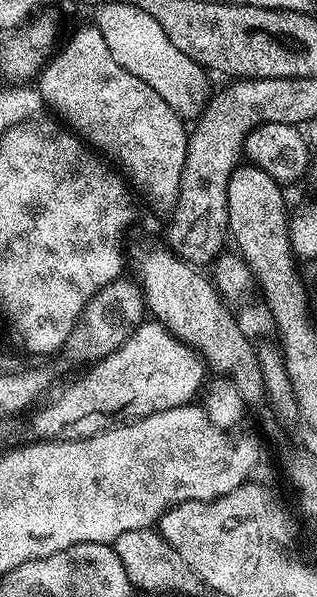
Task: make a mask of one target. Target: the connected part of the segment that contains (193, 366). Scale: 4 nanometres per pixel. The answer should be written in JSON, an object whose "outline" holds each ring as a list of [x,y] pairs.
{"outline":[[[158,321],[140,323],[138,329],[112,355],[99,360],[90,369],[91,373],[77,383],[71,384],[62,399],[40,421],[40,429],[47,434],[44,436],[55,441],[88,439],[100,435],[102,431],[108,431],[110,427],[122,427],[124,423],[136,422],[153,413],[188,406],[192,402],[191,398],[199,390],[199,394],[204,390],[205,380],[208,378],[208,368],[205,366],[203,356],[194,347],[183,343],[169,328]]]}

